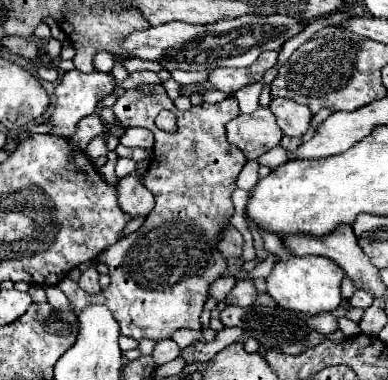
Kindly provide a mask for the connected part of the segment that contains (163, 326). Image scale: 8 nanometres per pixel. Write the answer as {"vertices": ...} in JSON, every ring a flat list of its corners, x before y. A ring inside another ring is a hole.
{"vertices":[[156,84,156,86,140,86,136,90,126,90,122,96,118,96,112,110,122,128,144,126,144,128,150,128,156,136,154,156,144,176,144,184,154,194,156,206,140,230,124,236,116,244,112,244,112,248,106,248,106,252,98,256,98,260,108,266,108,274,110,274,108,288,90,296,90,294,84,294,84,290,70,278,62,280,62,284,58,286,68,296,76,312,88,304,108,306,116,322,120,324,120,332,134,340,148,338,158,342,164,338,172,338,172,334,180,328,200,330,202,328,200,314,208,298,208,288,226,270,226,260,216,248,218,230,234,214,232,192,236,188,236,178,242,166,246,164,246,156,242,154,242,150,228,144,226,140,226,124,240,114,240,106,238,102,234,102,234,98,226,98,224,102,218,102,218,104,204,102,200,106,192,106,190,110,178,110,174,102,166,96,164,86],[160,110,170,110,178,116,178,132,164,132,156,128,154,120]]}

